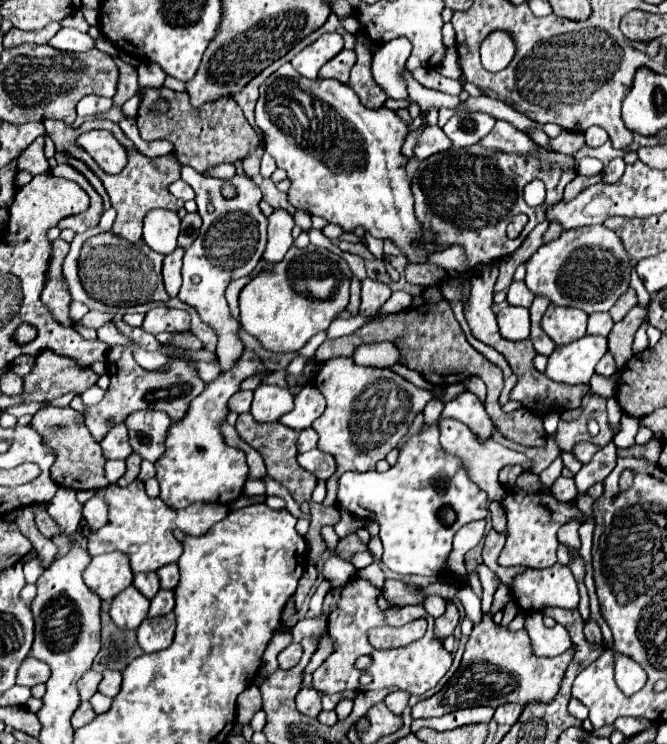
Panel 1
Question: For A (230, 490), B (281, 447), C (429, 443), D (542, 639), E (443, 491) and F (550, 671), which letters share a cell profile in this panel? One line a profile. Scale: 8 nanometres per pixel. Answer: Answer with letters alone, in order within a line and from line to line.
A
B
C E
D
F

